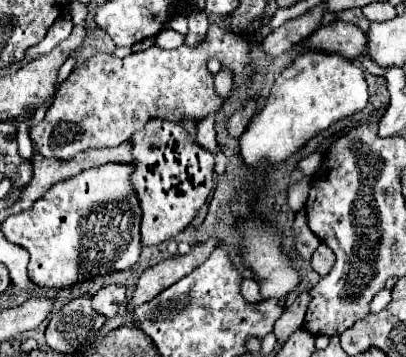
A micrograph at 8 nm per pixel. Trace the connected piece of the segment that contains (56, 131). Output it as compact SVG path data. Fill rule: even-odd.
M216 24L210 26L206 40L196 48L186 44L174 50L152 46L126 58L96 54L72 70L68 80L58 88L46 118L30 126L28 136L42 156L70 160L74 154L90 148L120 146L152 118L180 122L192 116L200 120L224 104L214 92L214 76L206 68L210 56L216 56L224 66L232 68L234 86L244 84L252 74L248 40Z

